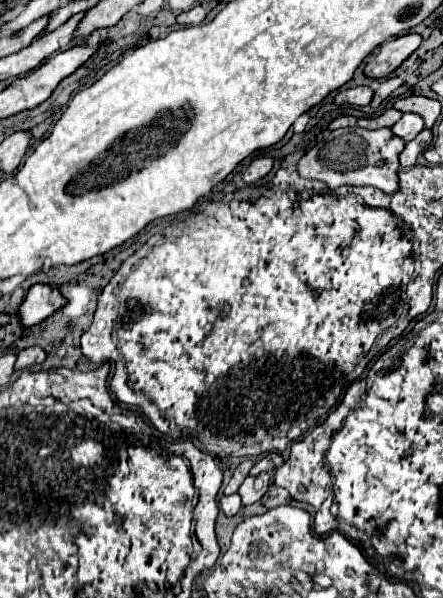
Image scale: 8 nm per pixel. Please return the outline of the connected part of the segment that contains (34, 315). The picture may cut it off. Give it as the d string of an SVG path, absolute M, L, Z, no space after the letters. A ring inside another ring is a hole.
M34 284L26 300L20 306L20 320L24 326L34 326L52 316L56 310L60 310L68 300L62 296L60 288L50 284Z

